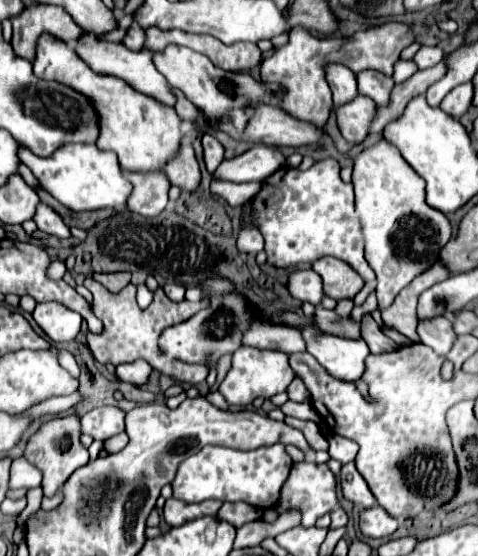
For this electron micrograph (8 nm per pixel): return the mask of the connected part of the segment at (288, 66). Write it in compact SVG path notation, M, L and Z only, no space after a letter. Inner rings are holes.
M386 23L380 27L370 27L366 31L356 31L352 37L336 39L336 37L314 37L308 29L296 27L290 31L290 39L286 45L276 47L274 55L262 61L264 83L282 83L288 87L288 95L280 99L282 109L292 113L298 119L312 121L322 127L328 115L334 109L332 91L326 83L326 65L340 63L346 65L352 73L360 73L366 69L380 71L384 75L392 75L392 67L400 57L400 51L412 43L412 33L402 23Z

